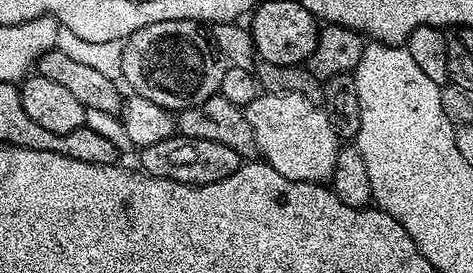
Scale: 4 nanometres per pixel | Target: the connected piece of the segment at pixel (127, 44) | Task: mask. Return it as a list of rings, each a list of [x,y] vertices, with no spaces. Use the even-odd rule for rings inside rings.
[[[183,18],[146,24],[146,28],[138,28],[138,32],[123,39],[122,45],[122,78],[128,81],[133,95],[179,112],[220,93],[226,63],[201,23]]]

